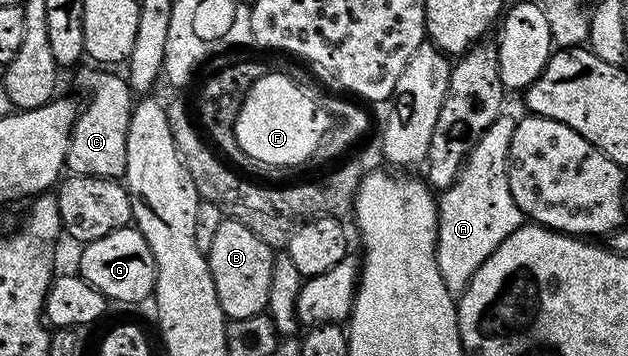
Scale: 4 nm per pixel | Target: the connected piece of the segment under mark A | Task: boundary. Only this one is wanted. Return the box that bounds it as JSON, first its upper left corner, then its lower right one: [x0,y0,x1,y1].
[435,115,525,295]

